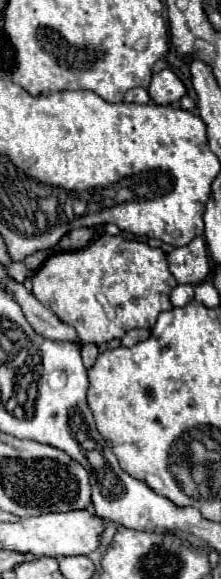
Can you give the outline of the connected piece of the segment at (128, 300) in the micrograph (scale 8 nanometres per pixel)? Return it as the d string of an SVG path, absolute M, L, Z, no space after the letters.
M102 235L84 251L64 251L48 257L34 273L32 283L34 297L60 319L72 323L84 345L122 339L128 331L140 327L152 329L158 315L172 309L170 291L176 287L162 249L112 235Z

